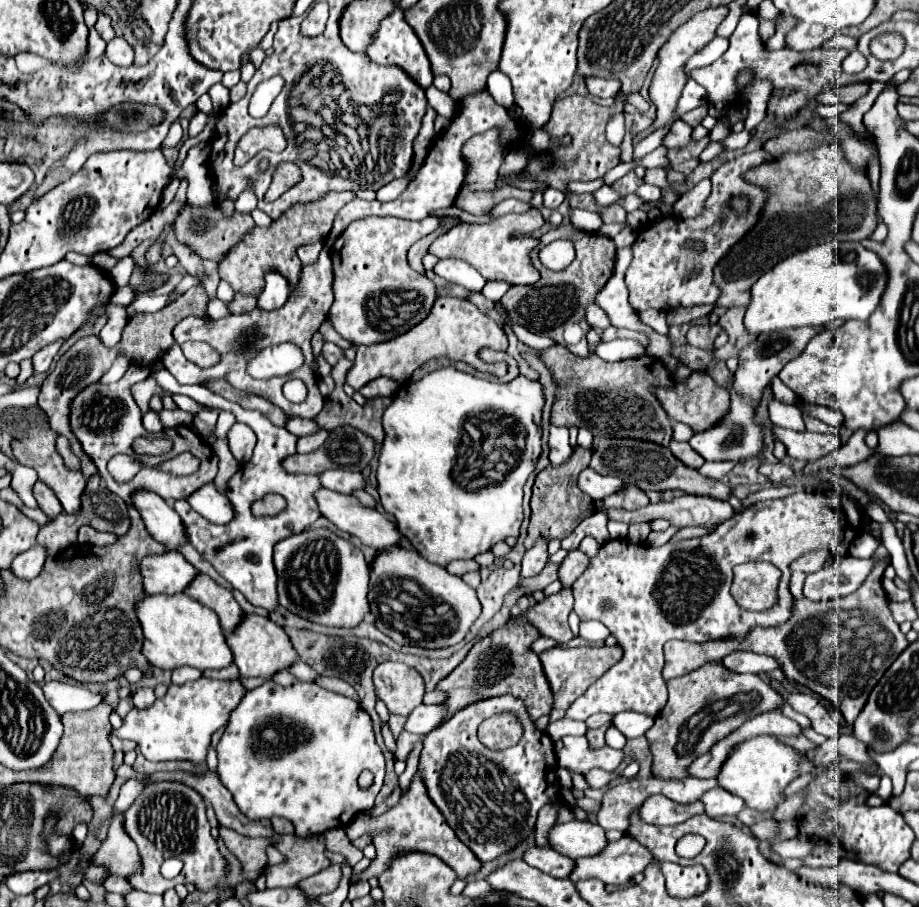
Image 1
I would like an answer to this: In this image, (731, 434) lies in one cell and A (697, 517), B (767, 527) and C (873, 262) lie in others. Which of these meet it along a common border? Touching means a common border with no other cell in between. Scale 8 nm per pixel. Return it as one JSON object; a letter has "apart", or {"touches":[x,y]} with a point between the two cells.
{"A":"apart","B":"apart","C":{"touches":[790,328]}}

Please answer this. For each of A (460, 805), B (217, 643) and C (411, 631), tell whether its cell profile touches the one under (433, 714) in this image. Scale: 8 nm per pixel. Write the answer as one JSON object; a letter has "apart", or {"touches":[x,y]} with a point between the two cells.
{"A":{"touches":[434,729]},"B":"apart","C":"apart"}

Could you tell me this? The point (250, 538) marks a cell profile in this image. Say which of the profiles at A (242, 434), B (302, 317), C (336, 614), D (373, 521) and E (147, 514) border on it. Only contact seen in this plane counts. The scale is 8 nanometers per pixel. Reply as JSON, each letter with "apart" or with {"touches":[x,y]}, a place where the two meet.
{"A":{"touches":[256,438]},"B":{"touches":[177,380]},"C":{"touches":[273,560]},"D":{"touches":[317,502]},"E":{"touches":[181,521]}}

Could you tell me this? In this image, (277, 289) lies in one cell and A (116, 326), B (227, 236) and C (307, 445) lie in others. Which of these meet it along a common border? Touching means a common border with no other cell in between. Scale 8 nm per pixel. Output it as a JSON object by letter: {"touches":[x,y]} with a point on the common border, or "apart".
{"A":"apart","B":"apart","C":"apart"}

